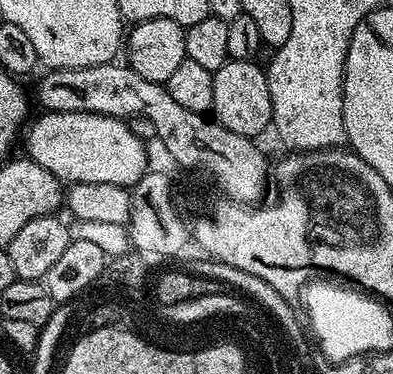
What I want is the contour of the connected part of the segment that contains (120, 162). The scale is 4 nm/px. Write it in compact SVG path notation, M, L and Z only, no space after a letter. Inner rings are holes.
M45 111L40 115L24 134L24 152L30 161L47 167L63 183L115 183L132 187L150 168L146 142L122 118L79 111Z

